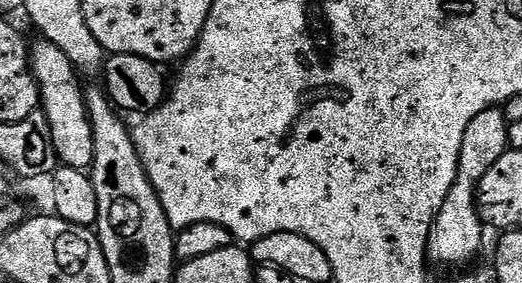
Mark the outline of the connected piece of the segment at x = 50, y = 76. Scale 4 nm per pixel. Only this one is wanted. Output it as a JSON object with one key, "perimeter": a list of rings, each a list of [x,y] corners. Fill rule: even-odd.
{"perimeter":[[[40,39],[38,43],[36,48],[34,45],[30,49],[31,70],[39,83],[41,110],[47,115],[56,161],[68,168],[90,169],[93,162],[93,126],[87,113],[84,85],[79,85],[80,73],[71,59],[57,50],[57,46],[45,39]]]}

